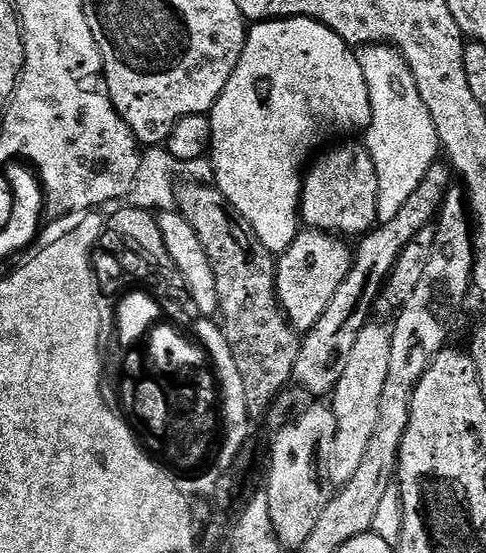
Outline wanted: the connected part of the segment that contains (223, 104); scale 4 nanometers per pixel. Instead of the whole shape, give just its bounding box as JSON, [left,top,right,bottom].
[208,16,372,254]

